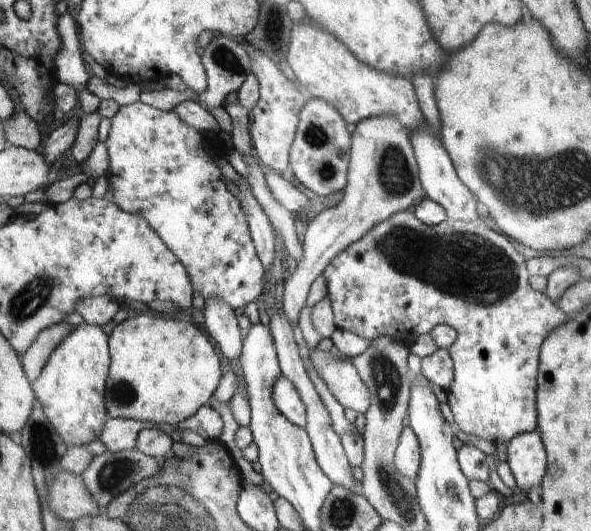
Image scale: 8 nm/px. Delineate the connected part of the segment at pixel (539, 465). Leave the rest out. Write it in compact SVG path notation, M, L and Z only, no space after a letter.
M537 431L517 435L507 448L507 462L516 485L523 491L538 488L546 475L547 449L543 449L543 436Z

